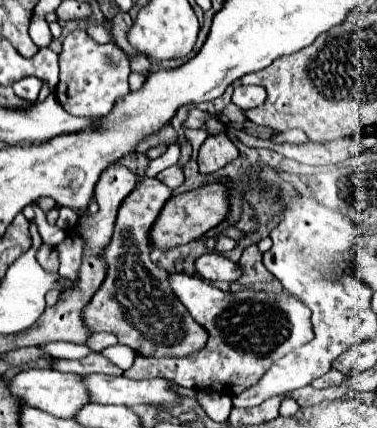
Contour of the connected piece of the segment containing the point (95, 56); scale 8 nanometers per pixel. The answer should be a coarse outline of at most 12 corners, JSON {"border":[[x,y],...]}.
{"border":[[84,29],[62,43],[56,99],[104,117],[130,91],[128,55]]}

